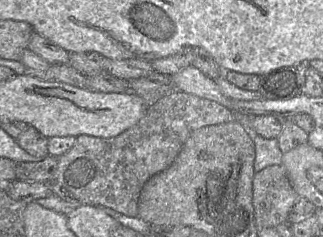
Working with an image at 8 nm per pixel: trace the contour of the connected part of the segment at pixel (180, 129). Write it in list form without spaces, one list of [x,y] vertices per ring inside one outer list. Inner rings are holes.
[[[173,88],[151,106],[134,126],[115,137],[102,138],[79,135],[75,144],[58,157],[58,167],[53,179],[48,182],[52,194],[75,207],[91,205],[110,208],[128,217],[138,216],[138,201],[145,183],[155,174],[173,164],[190,134],[199,128],[235,120],[235,113],[225,106],[194,94]]]

